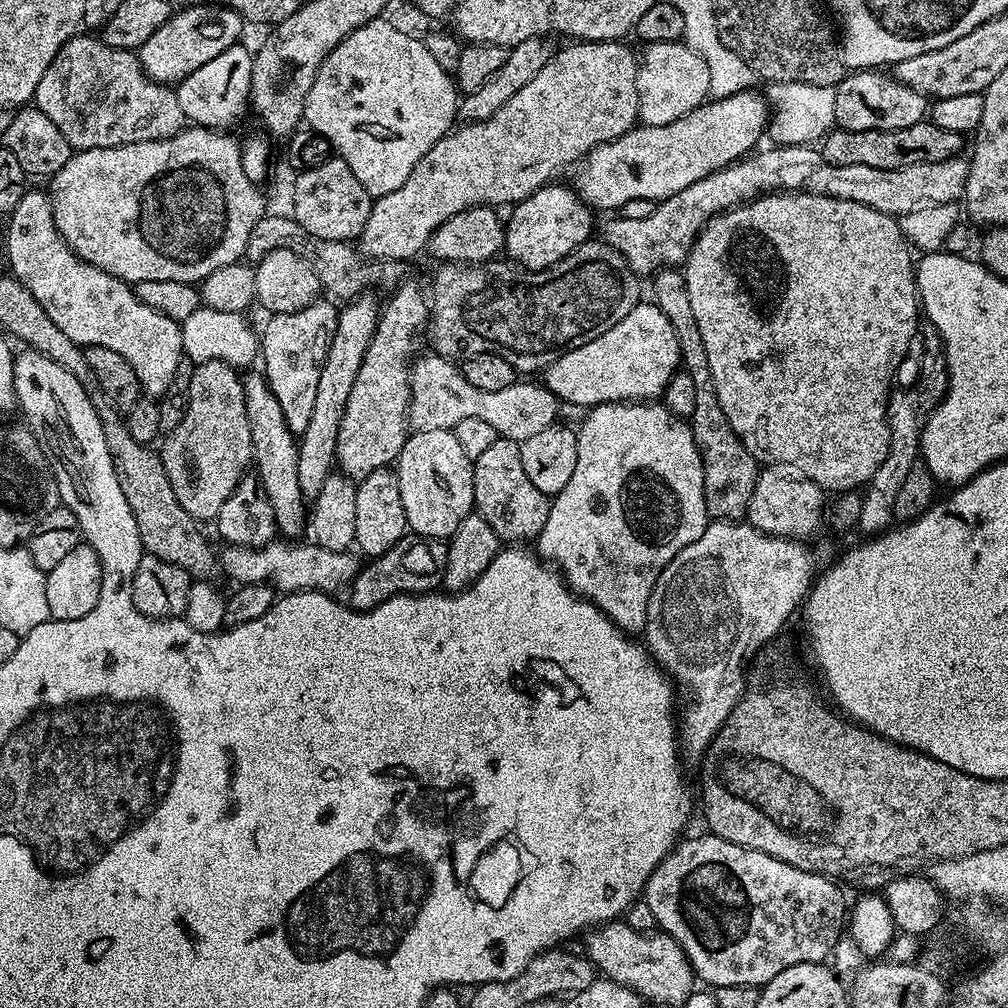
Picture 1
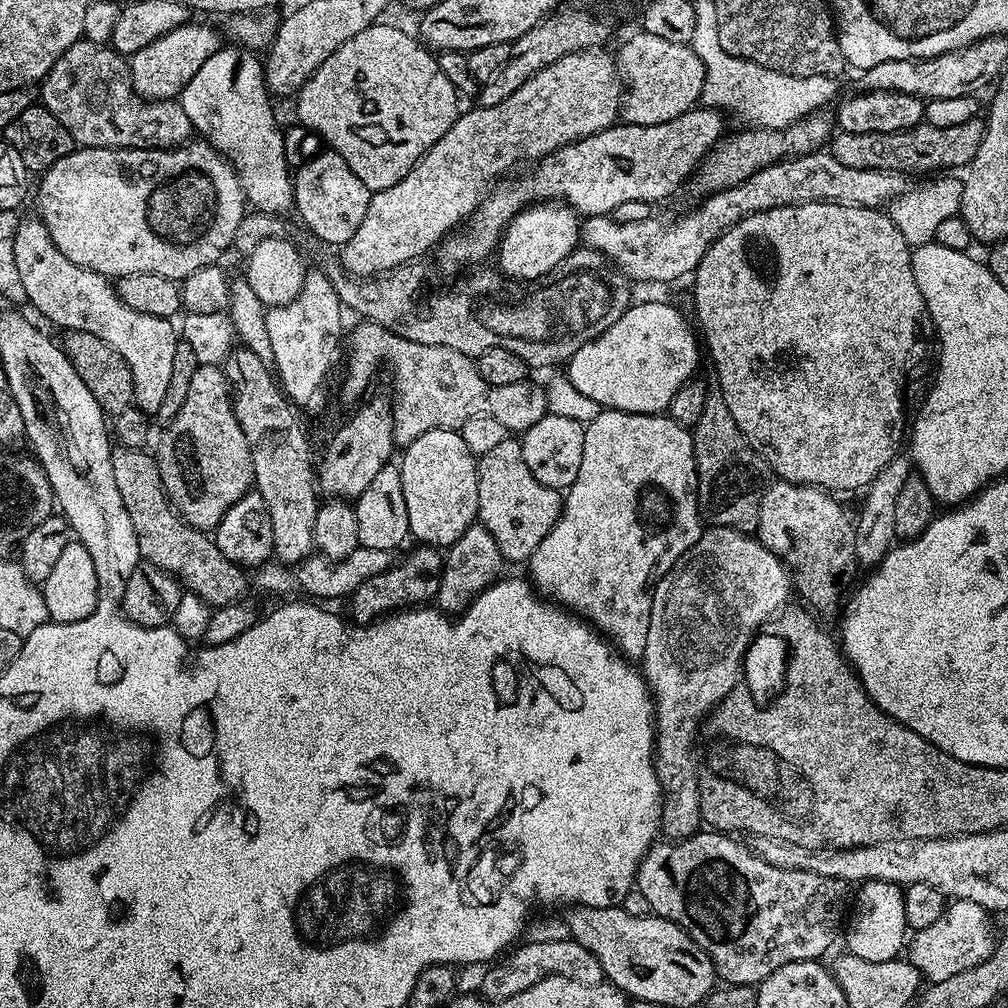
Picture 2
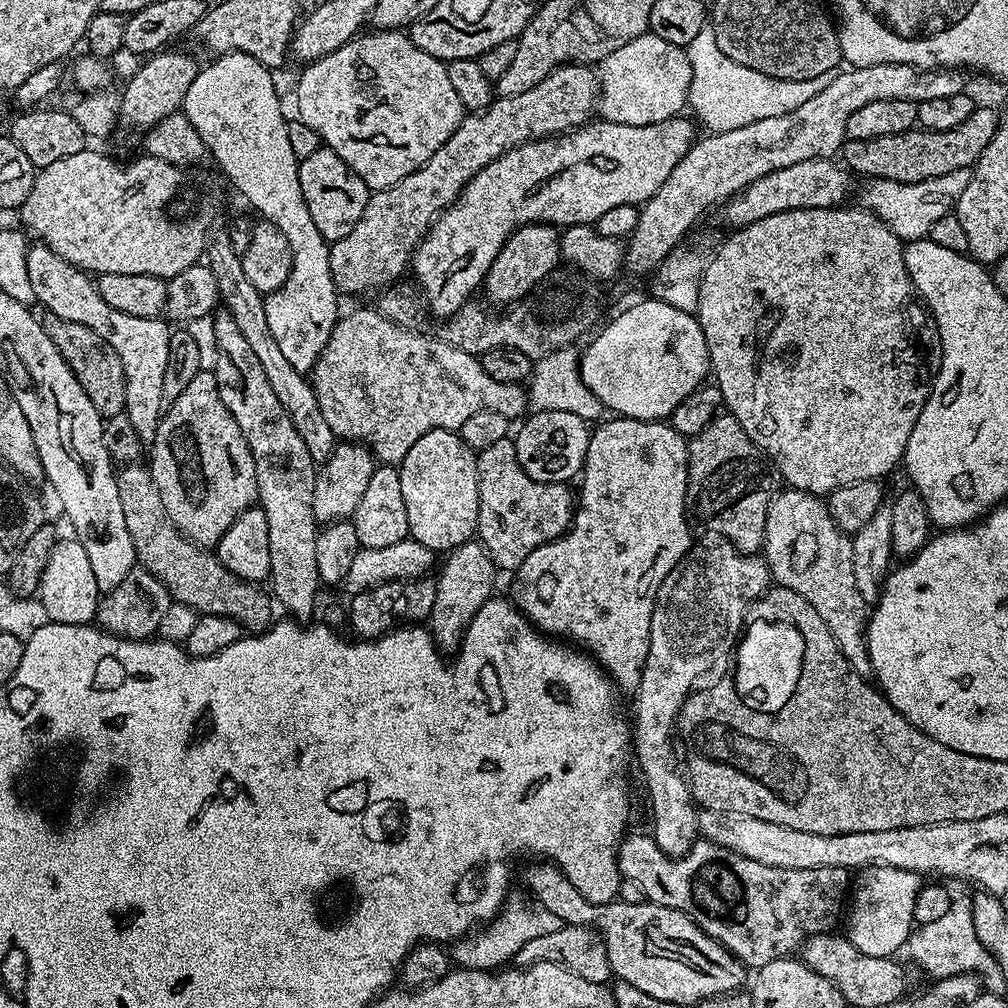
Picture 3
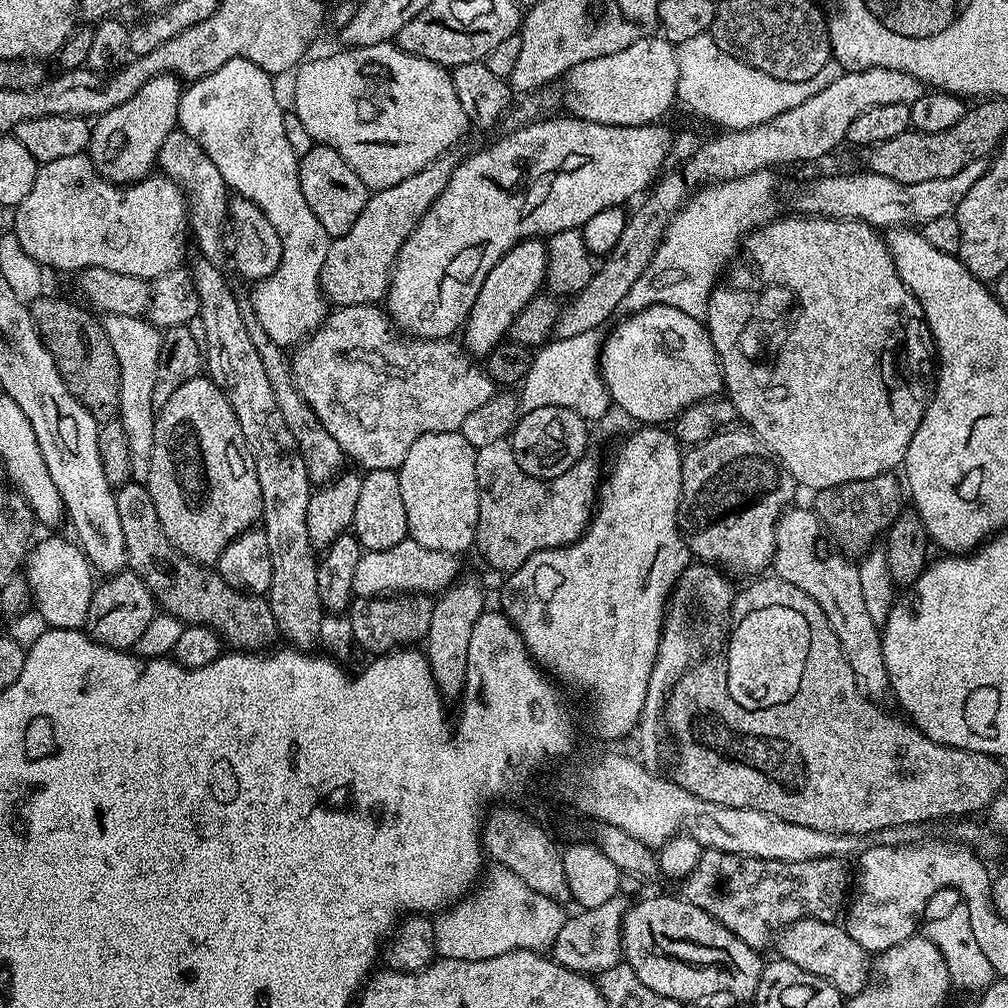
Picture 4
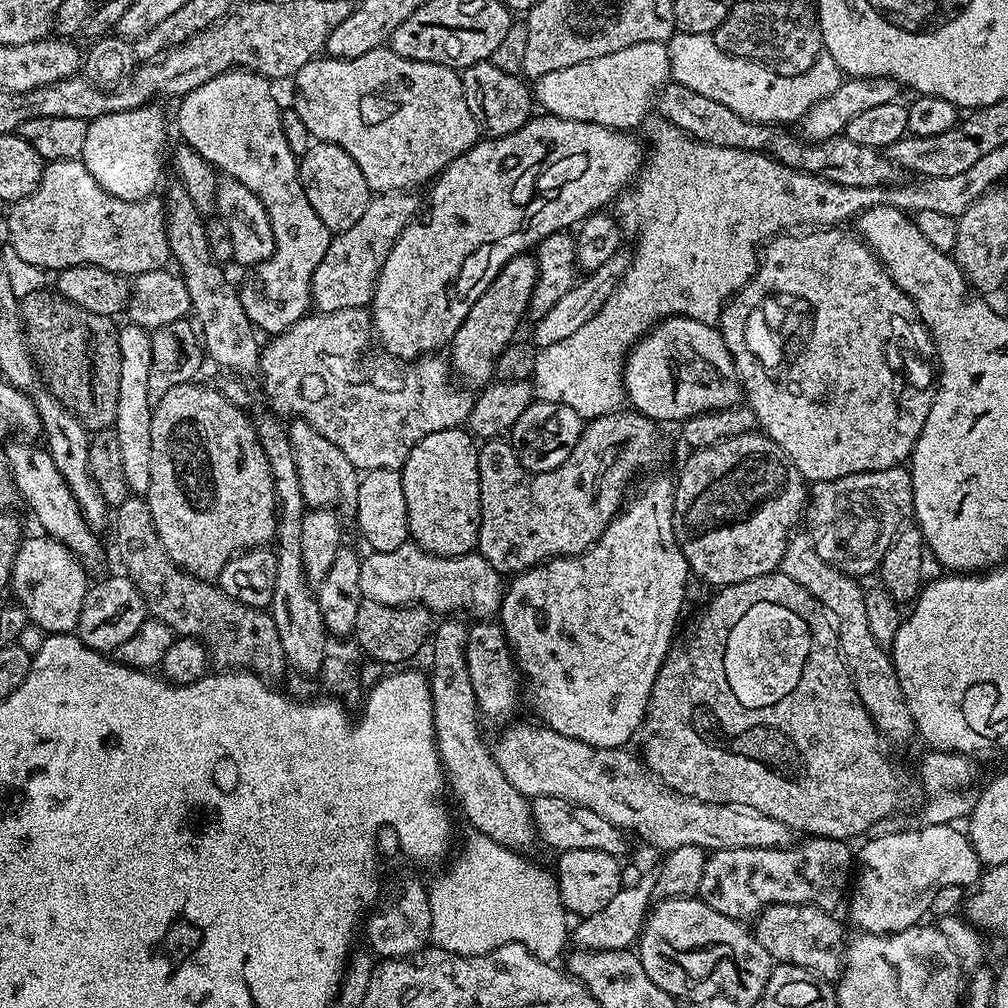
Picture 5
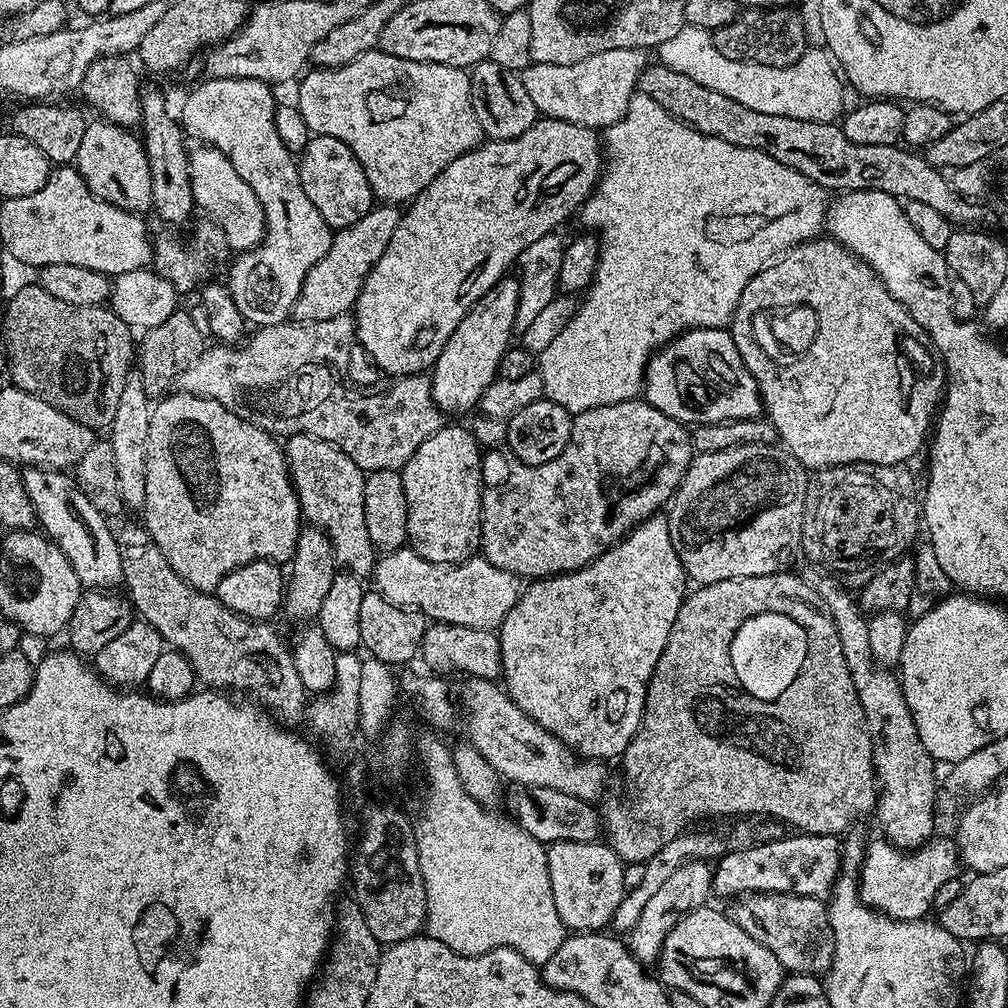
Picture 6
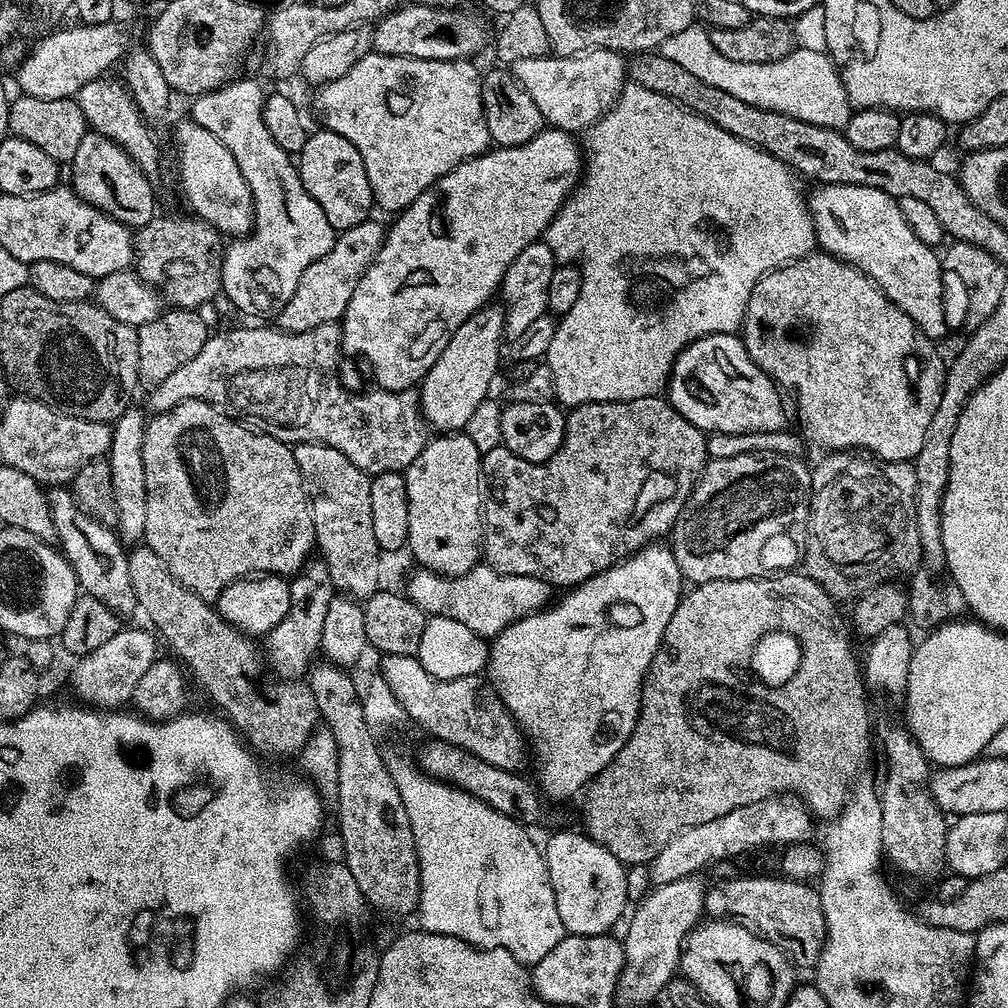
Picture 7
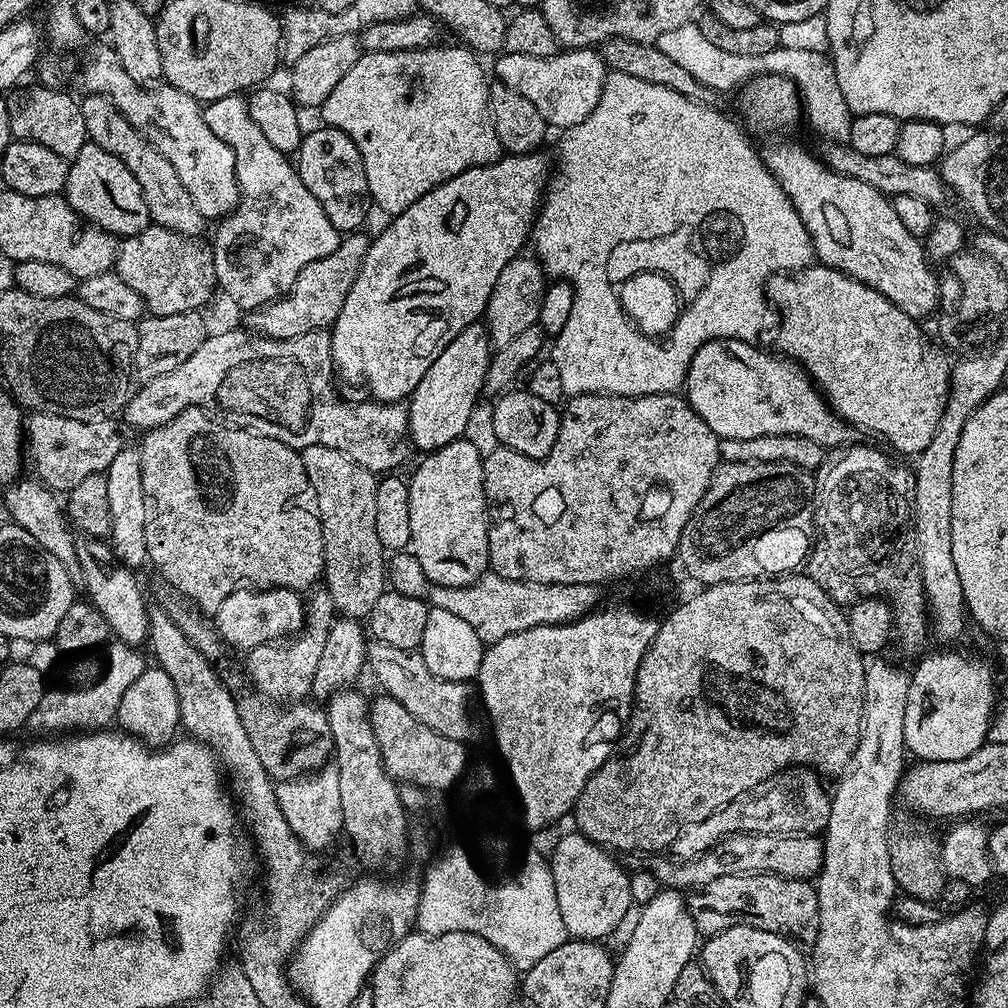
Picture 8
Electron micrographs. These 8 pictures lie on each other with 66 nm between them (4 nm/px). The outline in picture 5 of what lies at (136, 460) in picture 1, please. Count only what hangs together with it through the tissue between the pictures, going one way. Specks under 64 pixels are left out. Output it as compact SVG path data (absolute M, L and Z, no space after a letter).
M140 494L129 495L126 502L122 502L122 506L118 506L114 509L114 520L116 516L116 548L120 551L120 560L124 563L123 571L131 578L134 582L134 586L138 586L138 590L142 594L142 598L146 602L148 607L148 615L153 620L158 622L166 622L166 626L170 626L170 630L176 636L189 636L195 640L201 640L206 646L208 651L208 659L217 669L220 670L247 670L256 676L263 676L265 680L269 682L276 682L276 679L283 674L284 668L289 667L288 657L285 656L282 650L282 638L278 638L278 626L274 626L274 618L272 617L271 611L263 608L255 608L254 606L246 606L242 602L238 602L234 598L230 598L230 594L226 594L221 590L219 583L203 580L198 578L194 574L184 572L178 565L173 562L170 557L166 554L166 550L162 546L162 542L158 538L158 530L154 530L154 522L150 518L150 506L148 505L147 499Z

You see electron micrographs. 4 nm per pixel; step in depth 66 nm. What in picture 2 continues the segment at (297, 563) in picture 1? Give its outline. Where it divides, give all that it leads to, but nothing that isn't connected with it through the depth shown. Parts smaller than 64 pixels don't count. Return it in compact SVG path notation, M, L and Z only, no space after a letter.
M359 547L354 550L354 554L346 554L346 558L335 562L329 562L325 556L313 554L295 567L279 562L262 564L255 569L254 584L255 587L257 584L264 592L292 592L297 584L308 595L305 597L315 597L317 601L328 602L324 600L340 600L343 596L344 599L351 597L352 592L358 590L362 582L366 582L366 578L374 578L374 574L382 574L382 570L386 570L393 563L392 552Z

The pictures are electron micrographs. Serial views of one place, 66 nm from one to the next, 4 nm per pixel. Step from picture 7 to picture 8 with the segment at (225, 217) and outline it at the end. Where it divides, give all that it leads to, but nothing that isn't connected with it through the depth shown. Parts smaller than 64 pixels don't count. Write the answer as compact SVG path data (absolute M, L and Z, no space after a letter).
M110 46L96 48L85 58L84 65L80 68L80 84L85 88L85 93L106 97L124 115L126 122L130 122L134 130L141 132L155 146L158 154L162 154L162 158L166 158L166 162L170 162L170 166L178 170L182 186L186 186L190 199L194 201L194 206L198 206L198 212L204 216L205 221L219 221L236 209L236 203L240 201L240 191L236 182L234 150L230 150L230 146L226 146L226 142L222 142L222 138L218 138L218 134L214 134L214 130L206 126L201 101L190 98L190 94L182 94L182 90L167 82L148 87L134 82L134 78L130 78L130 74L122 70L122 62Z

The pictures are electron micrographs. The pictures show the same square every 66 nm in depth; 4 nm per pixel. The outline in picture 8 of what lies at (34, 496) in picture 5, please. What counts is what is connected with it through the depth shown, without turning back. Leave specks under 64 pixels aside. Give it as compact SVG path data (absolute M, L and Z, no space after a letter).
M81 535L76 541L78 550L78 562L82 566L84 576L84 590L87 590L89 601L95 605L103 617L107 619L109 631L117 641L132 647L139 647L147 641L148 637L148 602L145 602L142 590L135 578L137 576L131 569L118 562L118 558L112 552L111 543L108 540L95 540L93 536Z

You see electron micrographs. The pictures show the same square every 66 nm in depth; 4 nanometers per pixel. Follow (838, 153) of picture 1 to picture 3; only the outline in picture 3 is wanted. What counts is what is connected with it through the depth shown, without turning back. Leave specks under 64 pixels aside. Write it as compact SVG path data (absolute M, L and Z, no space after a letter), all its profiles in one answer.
M977 106L970 118L966 118L962 126L954 126L954 130L913 130L902 134L886 134L886 138L845 139L842 145L842 164L849 173L857 177L860 175L860 178L893 180L907 184L922 182L926 178L938 178L942 174L950 174L950 170L971 168L982 154L982 150L986 150L990 138L994 138L997 123L997 109Z

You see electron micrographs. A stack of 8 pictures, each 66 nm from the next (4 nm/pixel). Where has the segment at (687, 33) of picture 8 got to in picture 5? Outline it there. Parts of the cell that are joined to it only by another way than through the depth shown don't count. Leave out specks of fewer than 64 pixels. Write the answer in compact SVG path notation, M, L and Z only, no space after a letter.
M673 32L667 40L668 57L670 58L670 77L675 83L702 94L705 98L714 98L722 106L730 106L734 114L742 114L744 120L759 124L788 126L803 120L804 115L815 104L822 102L842 82L840 67L827 54L821 54L802 74L783 76L753 60L743 60L726 54L719 48L712 36L706 34L686 34Z

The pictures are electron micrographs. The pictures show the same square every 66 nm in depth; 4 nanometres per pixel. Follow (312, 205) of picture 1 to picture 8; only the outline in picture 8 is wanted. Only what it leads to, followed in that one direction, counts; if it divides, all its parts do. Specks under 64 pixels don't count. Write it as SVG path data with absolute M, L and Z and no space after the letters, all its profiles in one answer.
M331 126L319 127L301 139L300 151L294 160L302 182L306 190L310 190L314 198L318 198L334 230L347 234L363 229L364 219L368 216L368 208L370 209L370 197L366 166L362 166L362 154L342 130Z

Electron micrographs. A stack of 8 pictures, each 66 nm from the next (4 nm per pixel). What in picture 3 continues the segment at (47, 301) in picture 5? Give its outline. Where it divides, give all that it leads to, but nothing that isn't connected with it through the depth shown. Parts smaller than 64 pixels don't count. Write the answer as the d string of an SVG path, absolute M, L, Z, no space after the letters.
M48 314L43 317L42 323L50 342L58 346L58 354L62 354L66 366L70 366L90 402L94 402L94 410L98 410L102 418L121 415L126 402L126 378L122 370L122 358L114 354L114 346L94 334L90 326L82 326L82 322L70 322L66 318Z

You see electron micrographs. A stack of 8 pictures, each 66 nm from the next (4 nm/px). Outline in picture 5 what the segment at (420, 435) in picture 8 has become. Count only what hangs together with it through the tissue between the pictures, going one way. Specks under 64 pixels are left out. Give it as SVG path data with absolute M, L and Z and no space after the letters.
M521 254L510 258L510 262L498 270L494 282L486 286L482 298L470 306L470 314L466 314L462 326L458 326L450 345L450 367L465 385L483 386L493 379L498 354L502 354L502 350L506 350L506 346L517 339L519 332L516 331L528 316L530 294L537 278L535 255Z

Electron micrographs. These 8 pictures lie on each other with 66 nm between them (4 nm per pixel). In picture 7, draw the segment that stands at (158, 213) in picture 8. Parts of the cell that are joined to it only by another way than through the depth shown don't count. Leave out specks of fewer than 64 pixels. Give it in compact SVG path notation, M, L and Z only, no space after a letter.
M101 78L86 82L82 90L78 90L75 100L86 118L91 131L102 134L110 138L110 142L118 142L126 154L148 177L155 177L155 172L160 168L160 148L156 145L156 140L152 137L153 129L150 127L144 115L138 110L138 106L133 102L131 93L119 79L108 80Z

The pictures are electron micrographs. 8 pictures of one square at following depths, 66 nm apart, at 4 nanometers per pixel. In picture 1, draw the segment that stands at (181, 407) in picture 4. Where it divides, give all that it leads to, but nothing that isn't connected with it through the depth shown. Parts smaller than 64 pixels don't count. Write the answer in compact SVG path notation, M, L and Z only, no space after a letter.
M222 360L196 364L190 378L186 414L163 440L164 448L159 449L160 461L166 470L166 478L170 478L174 498L182 502L182 510L196 521L215 521L218 510L222 510L222 502L230 498L234 486L238 486L253 463L241 373Z

